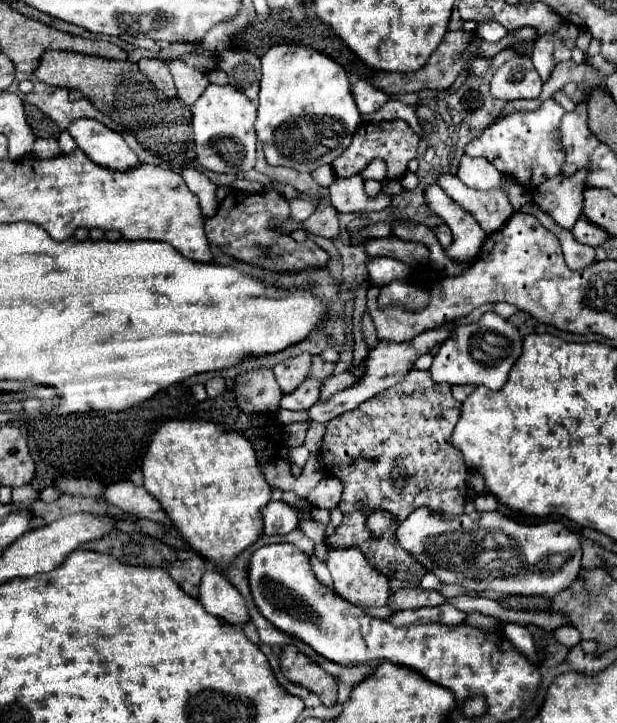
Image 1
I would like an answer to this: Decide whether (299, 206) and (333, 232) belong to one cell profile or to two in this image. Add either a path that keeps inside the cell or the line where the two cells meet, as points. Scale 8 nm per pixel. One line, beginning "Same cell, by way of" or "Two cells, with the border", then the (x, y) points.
Two cells, with the border (299, 222), (306, 221), (306, 219), (308, 219), (308, 217), (310, 217), (310, 215), (312, 215), (314, 211), (316, 211), (317, 202)

